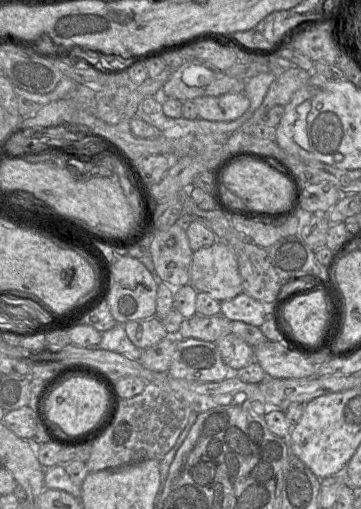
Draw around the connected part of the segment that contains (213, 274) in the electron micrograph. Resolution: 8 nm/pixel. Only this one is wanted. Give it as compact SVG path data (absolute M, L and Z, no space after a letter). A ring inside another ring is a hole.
M216 241L193 252L189 284L218 301L243 292L238 262L226 241Z

